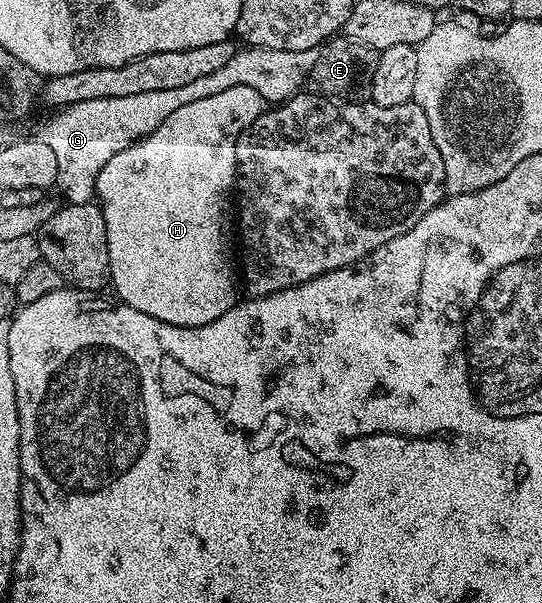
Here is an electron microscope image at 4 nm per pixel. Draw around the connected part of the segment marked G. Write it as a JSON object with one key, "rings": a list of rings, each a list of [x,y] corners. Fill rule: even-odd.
{"rings":[[[247,46],[236,51],[235,56],[213,74],[196,78],[174,90],[152,90],[145,94],[133,94],[130,98],[96,98],[93,102],[77,102],[62,109],[37,132],[38,139],[43,140],[57,158],[57,192],[64,196],[67,204],[92,203],[96,199],[95,179],[101,166],[105,166],[113,154],[157,130],[157,126],[161,126],[173,110],[186,106],[188,102],[197,102],[197,98],[209,98],[209,94],[229,90],[229,86],[253,86],[253,90],[257,90],[268,105],[290,100],[306,85],[309,72],[316,65],[318,52],[319,48],[269,50]]]}

